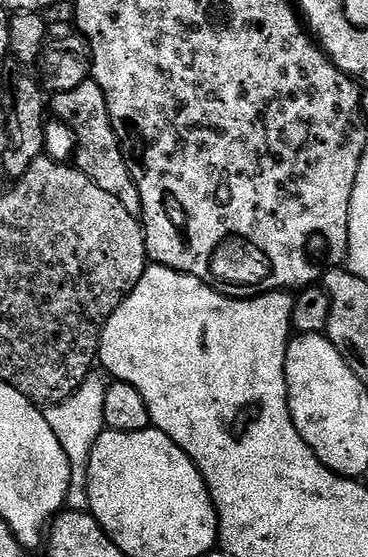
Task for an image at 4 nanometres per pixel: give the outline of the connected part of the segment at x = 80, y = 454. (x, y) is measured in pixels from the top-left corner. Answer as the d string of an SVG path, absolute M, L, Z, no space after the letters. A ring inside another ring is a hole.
M94 371L72 395L63 399L58 405L48 406L45 413L47 423L51 423L51 431L55 431L55 439L59 439L59 447L63 447L67 463L71 467L67 505L75 513L86 512L89 508L89 460L93 444L100 439L102 433L106 432L103 403L107 399L108 390L106 378L100 372Z

